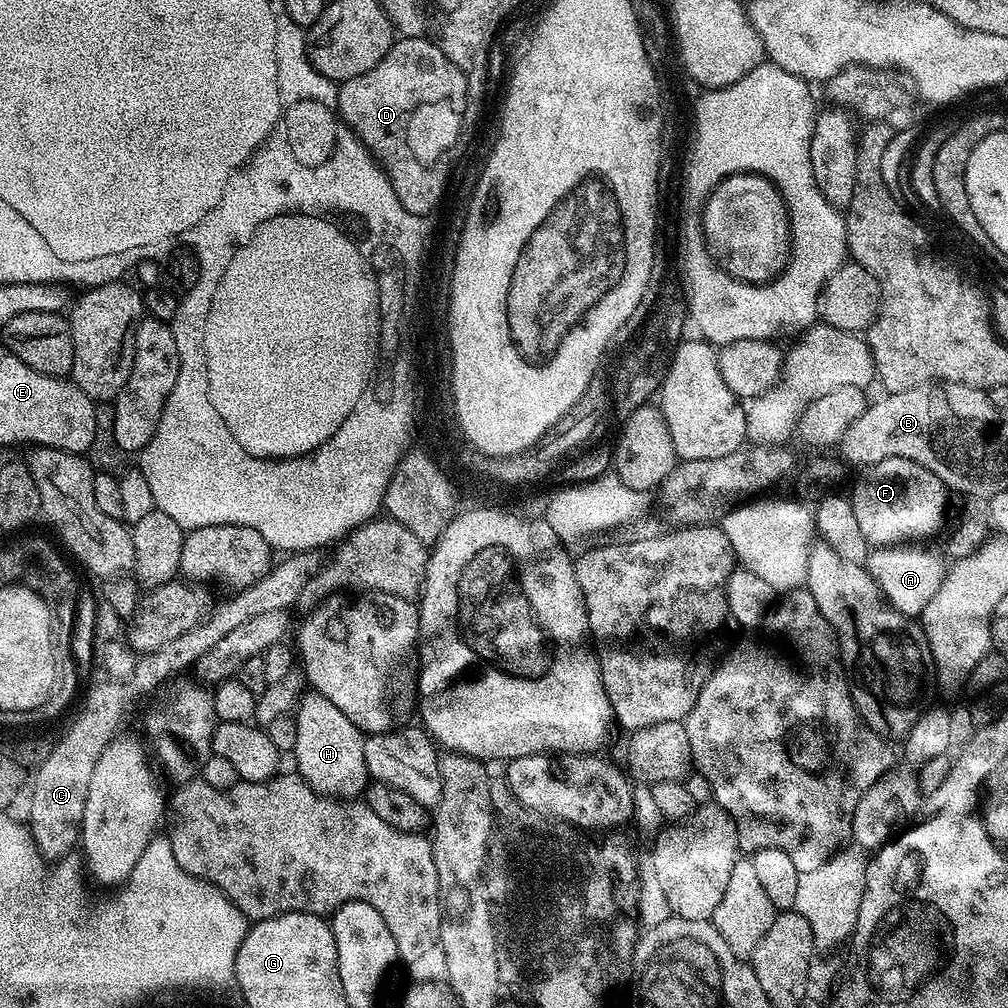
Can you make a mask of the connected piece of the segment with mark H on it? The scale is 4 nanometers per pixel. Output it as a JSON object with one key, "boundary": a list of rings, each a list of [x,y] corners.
{"boundary":[[[315,690],[305,691],[301,696],[294,719],[298,730],[295,771],[299,776],[321,796],[345,802],[359,797],[370,783],[364,753],[365,733],[334,706],[330,698]]]}

